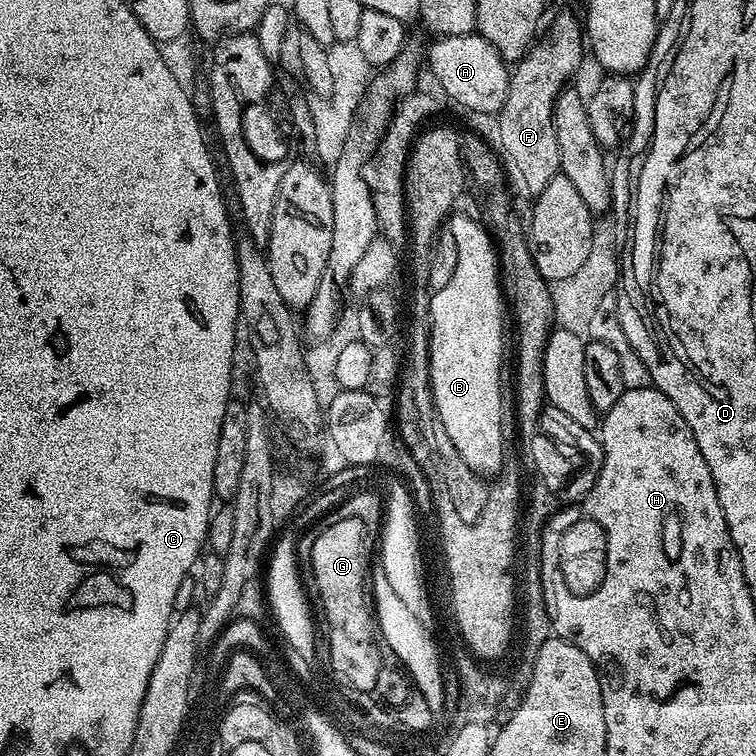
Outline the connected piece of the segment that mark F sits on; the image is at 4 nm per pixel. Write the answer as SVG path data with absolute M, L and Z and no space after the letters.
M560 12L547 28L548 25L528 53L515 61L508 78L506 102L498 113L499 151L510 172L524 183L525 190L532 198L546 190L548 183L560 171L558 138L554 135L554 102L558 94L569 87L571 80L568 79L579 70L584 52L586 56L586 32L581 17L579 20L572 12Z

